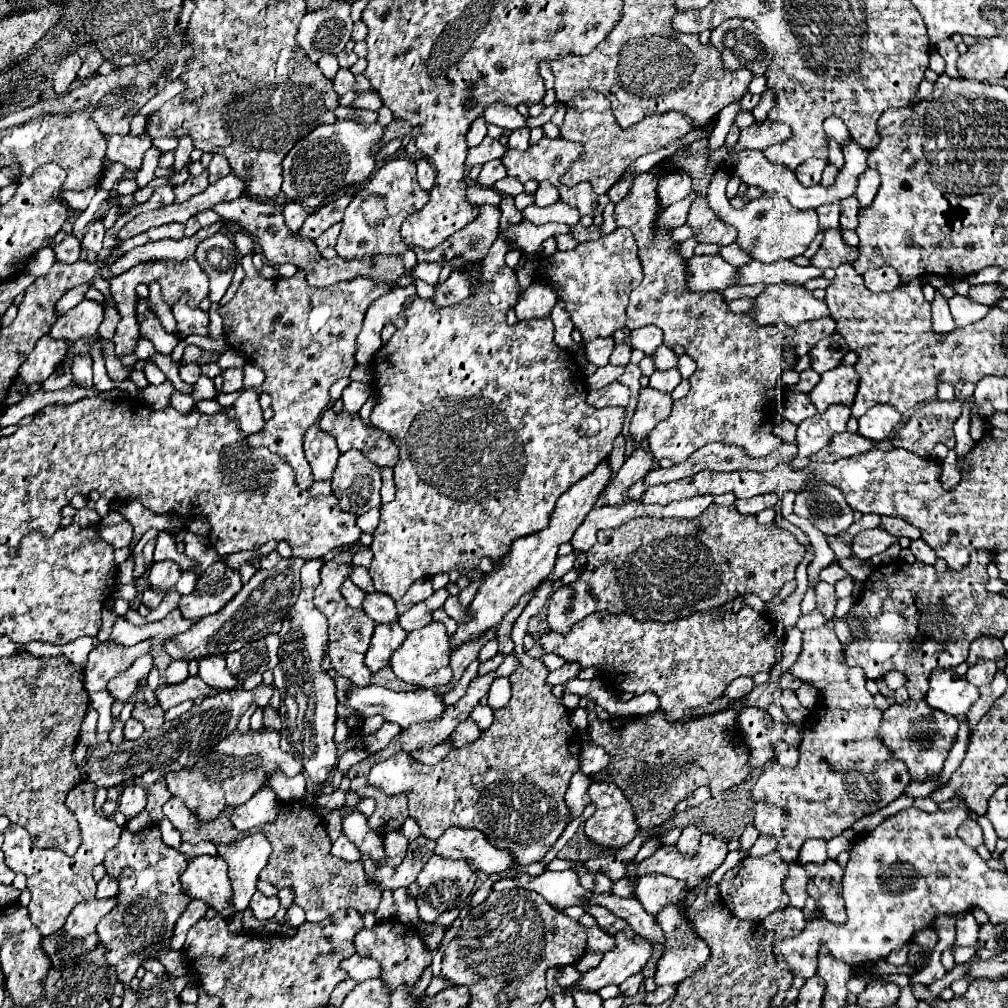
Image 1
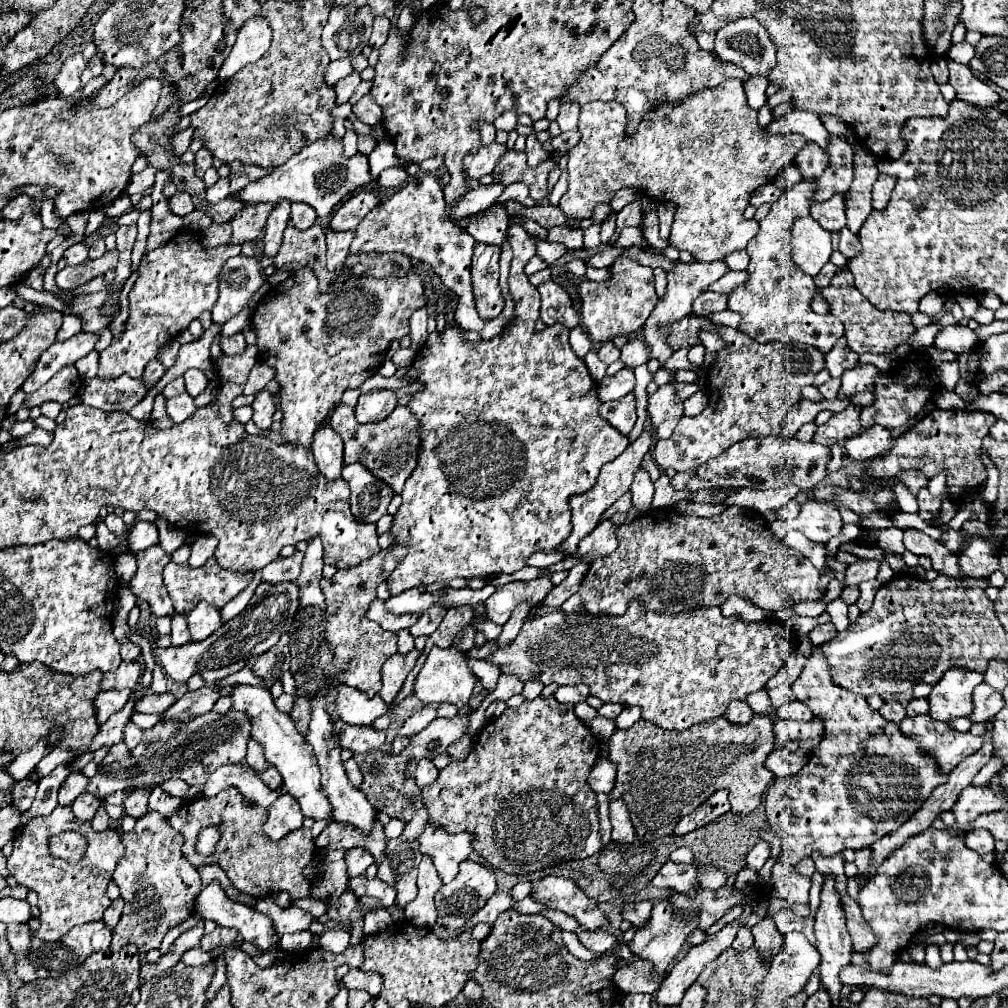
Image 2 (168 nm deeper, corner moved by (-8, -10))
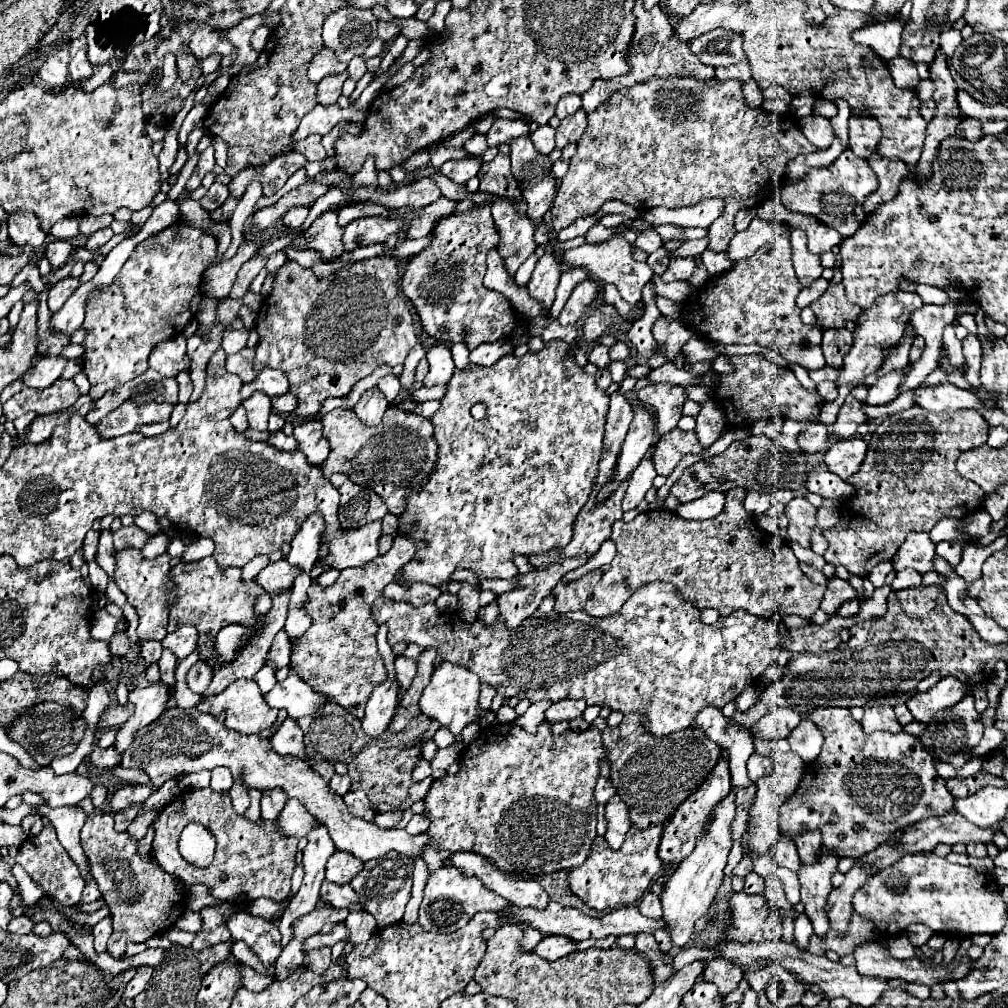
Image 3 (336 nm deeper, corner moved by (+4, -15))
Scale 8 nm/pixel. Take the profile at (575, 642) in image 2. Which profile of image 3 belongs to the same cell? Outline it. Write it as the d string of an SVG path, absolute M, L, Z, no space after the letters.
M649 583L649 585L643 585L625 605L623 609L617 613L617 615L611 615L611 617L605 617L605 619L597 619L597 617L591 617L587 615L585 611L575 611L575 613L563 613L563 615L549 615L549 617L527 617L523 621L523 625L517 627L517 631L509 631L505 627L505 619L497 619L495 625L485 625L483 621L475 621L475 623L465 623L461 617L457 615L449 615L447 611L439 611L433 603L427 603L427 605L421 605L421 607L413 607L411 603L405 603L405 601L393 601L385 595L381 595L377 601L375 601L375 607L373 607L373 619L379 623L379 625L387 625L389 627L389 645L395 645L395 643L417 643L425 649L435 649L437 651L437 657L435 657L435 667L445 663L445 661L451 661L451 663L457 663L473 673L479 675L481 683L487 683L491 687L497 689L499 695L511 699L511 697L517 697L517 699L529 699L531 703L535 701L561 701L561 699L585 699L587 705L599 705L599 707L611 707L613 711L621 711L625 715L633 713L633 711L643 711L645 713L645 727L647 731L651 731L653 735L669 735L673 731L681 731L681 729L687 729L693 725L693 717L713 705L717 709L721 709L723 705L727 705L729 701L735 701L737 695L749 687L767 667L771 667L773 663L777 663L777 657L779 657L779 631L777 631L777 623L771 621L771 619L761 619L761 617L755 617L751 613L747 613L745 609L739 609L735 613L731 613L729 617L719 617L713 625L705 625L699 617L699 609L693 607L689 601L685 601L677 589L669 583Z

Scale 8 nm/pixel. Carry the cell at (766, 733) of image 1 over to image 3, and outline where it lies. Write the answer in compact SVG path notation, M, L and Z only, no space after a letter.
M803 719L799 723L799 727L793 729L793 733L789 735L789 745L805 763L811 763L821 753L823 735L811 719Z

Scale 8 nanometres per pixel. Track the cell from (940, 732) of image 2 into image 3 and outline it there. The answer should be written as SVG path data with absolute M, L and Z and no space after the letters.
M987 727L983 733L981 743L973 749L975 755L989 755L991 751L995 751L1001 745L1001 739L1005 739L1005 733L997 727Z

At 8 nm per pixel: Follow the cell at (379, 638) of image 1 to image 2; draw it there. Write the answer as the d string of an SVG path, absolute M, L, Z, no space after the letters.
M411 650L411 654L401 654L401 652L395 652L381 668L381 678L383 678L383 688L379 692L379 696L391 704L393 698L397 696L399 688L403 686L407 674L413 670L417 658L421 656L419 650Z

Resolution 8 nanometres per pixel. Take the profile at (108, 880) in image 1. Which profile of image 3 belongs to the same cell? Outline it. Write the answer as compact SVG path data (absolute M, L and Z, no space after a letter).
M111 917L101 919L95 927L93 927L93 937L95 937L95 951L103 953L107 951L107 941L111 937Z

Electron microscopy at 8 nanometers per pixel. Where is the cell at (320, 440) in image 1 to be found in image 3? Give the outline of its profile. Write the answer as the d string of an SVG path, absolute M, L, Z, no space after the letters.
M307 419L301 421L295 427L295 439L299 443L299 449L307 455L307 461L311 465L321 465L329 455L329 443L323 437L323 427L319 419Z

